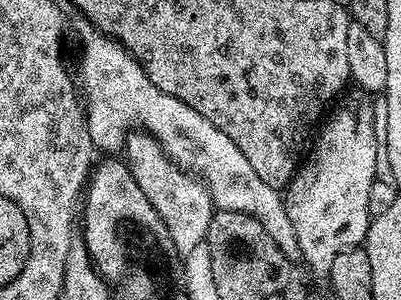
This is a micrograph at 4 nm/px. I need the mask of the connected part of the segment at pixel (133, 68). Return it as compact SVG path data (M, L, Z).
M81 20L78 23L81 63L75 66L75 78L79 83L94 147L98 151L121 152L130 134L150 134L175 165L197 175L204 182L217 210L253 214L267 228L267 234L275 240L275 244L279 244L283 253L291 260L296 259L301 249L295 240L295 224L291 224L291 216L287 216L282 191L271 188L271 184L255 176L255 168L251 168L247 156L239 152L235 140L219 132L207 116L199 116L191 104L183 104L183 100L163 92L163 88L155 88L139 60L135 60L122 42L102 34L90 22Z

